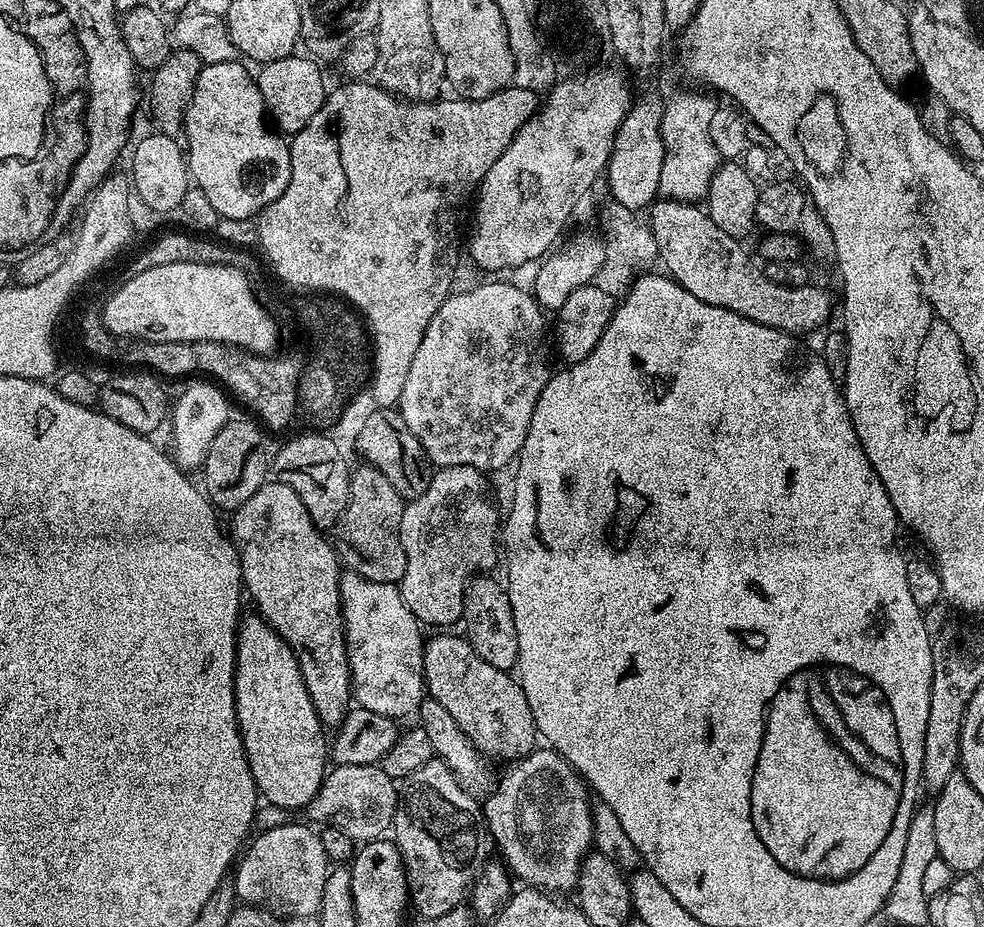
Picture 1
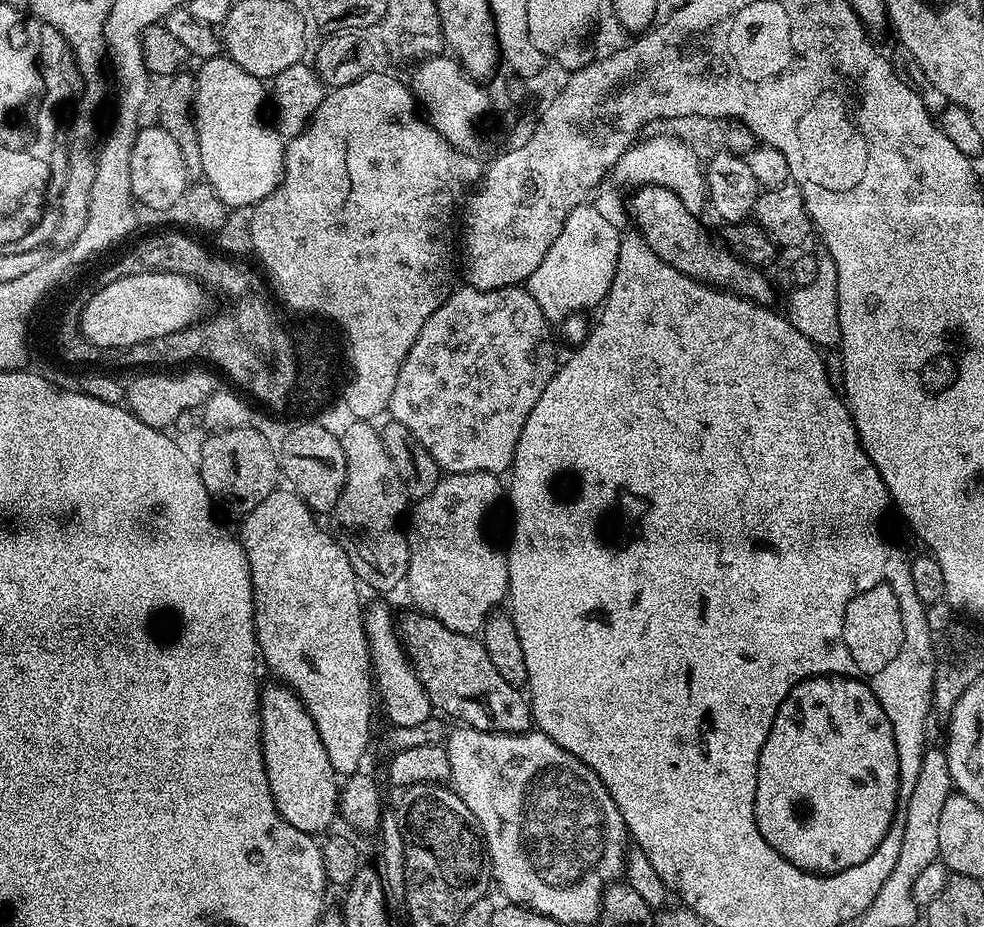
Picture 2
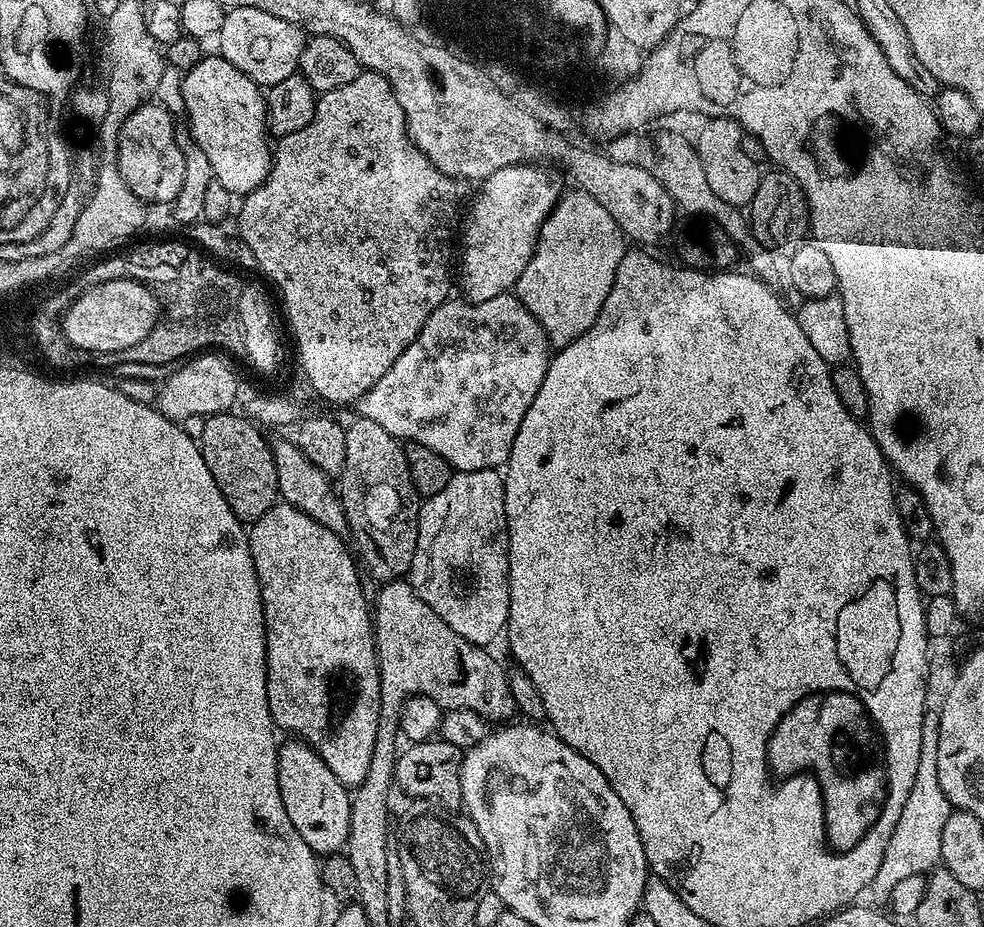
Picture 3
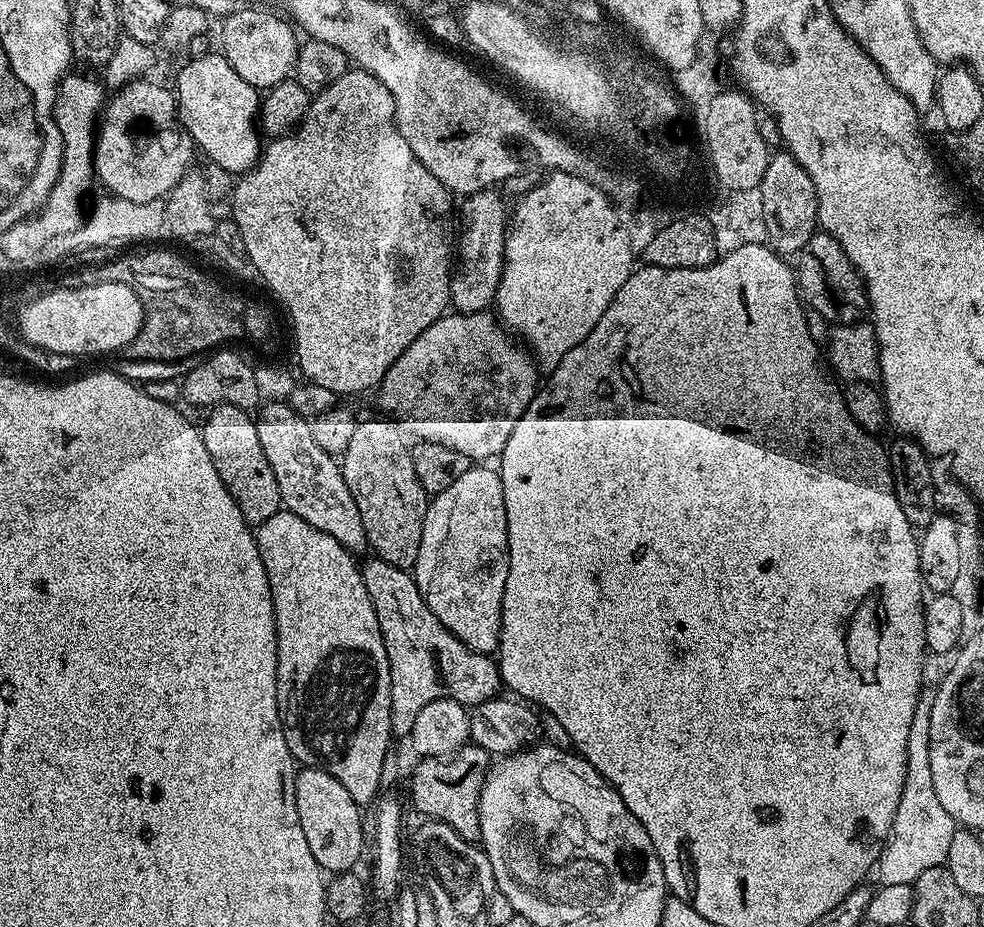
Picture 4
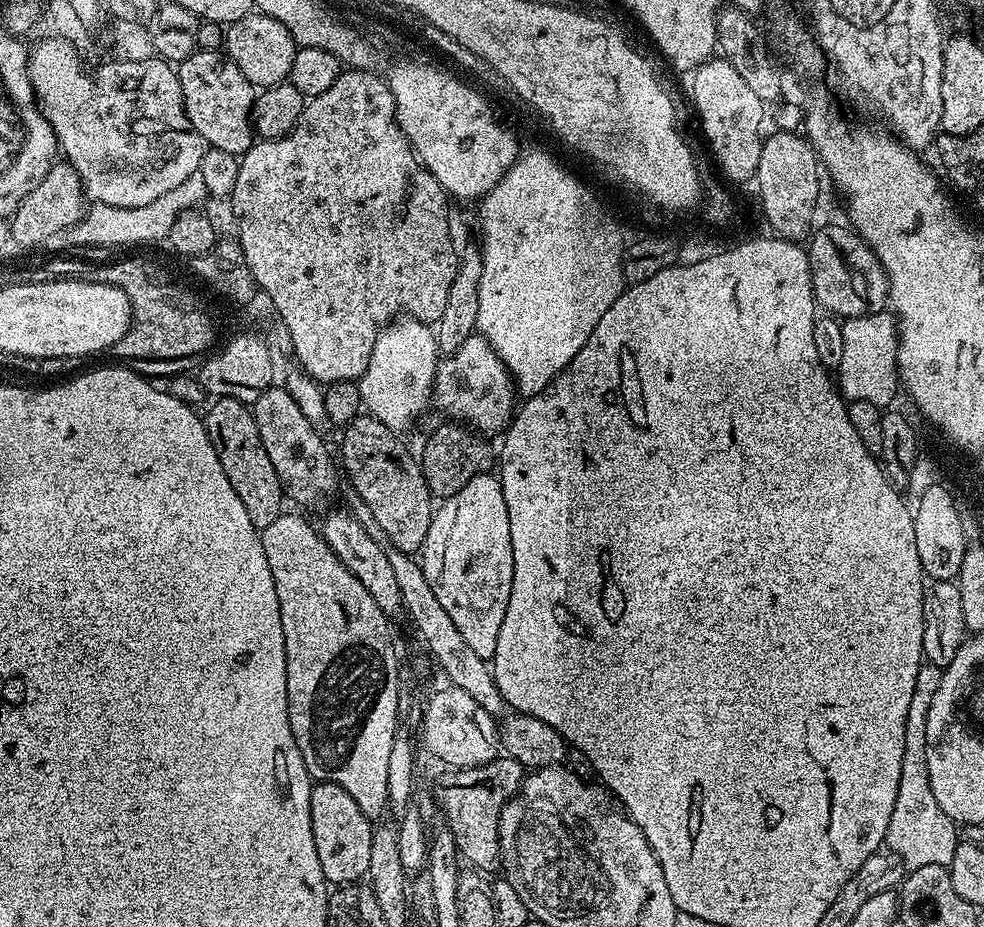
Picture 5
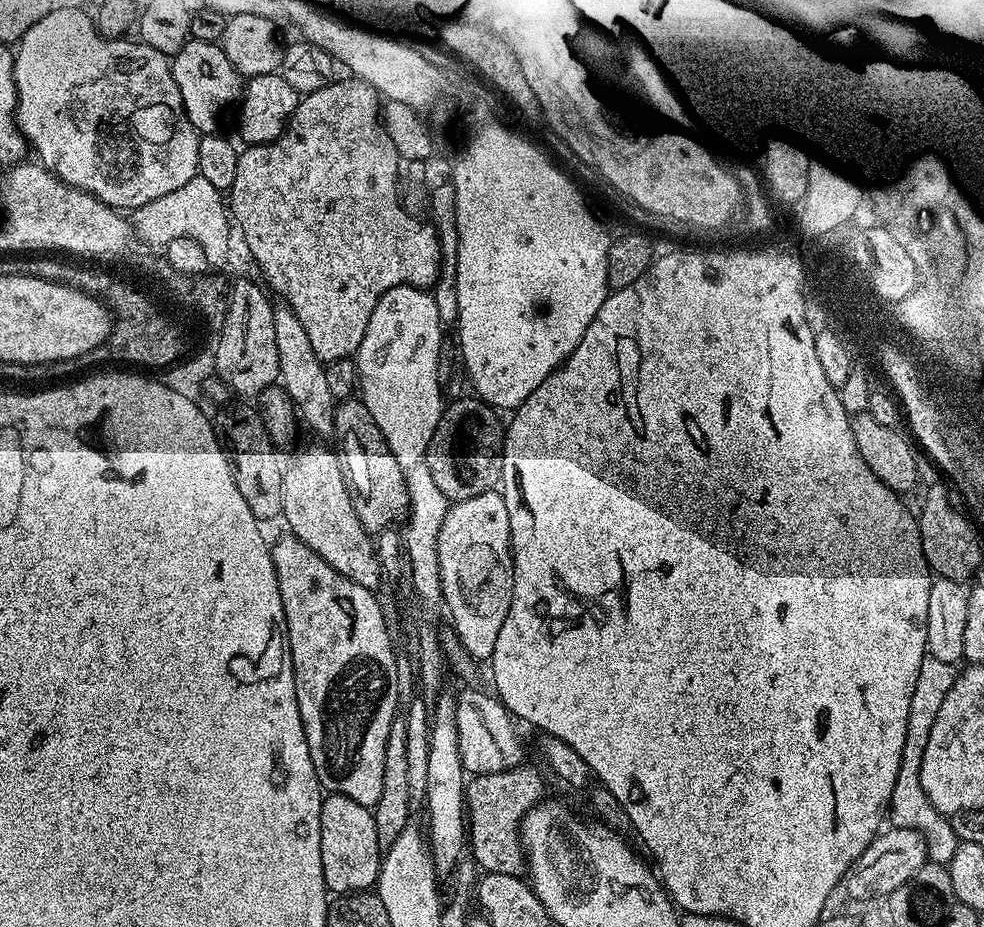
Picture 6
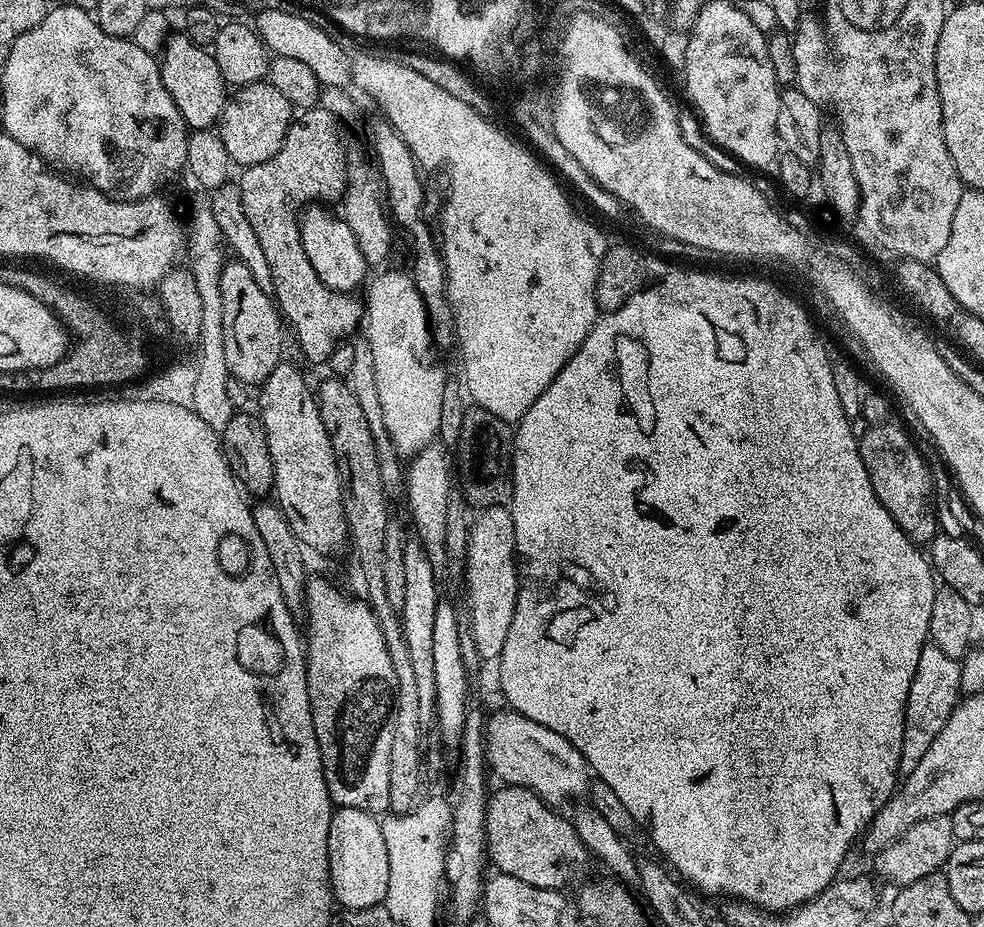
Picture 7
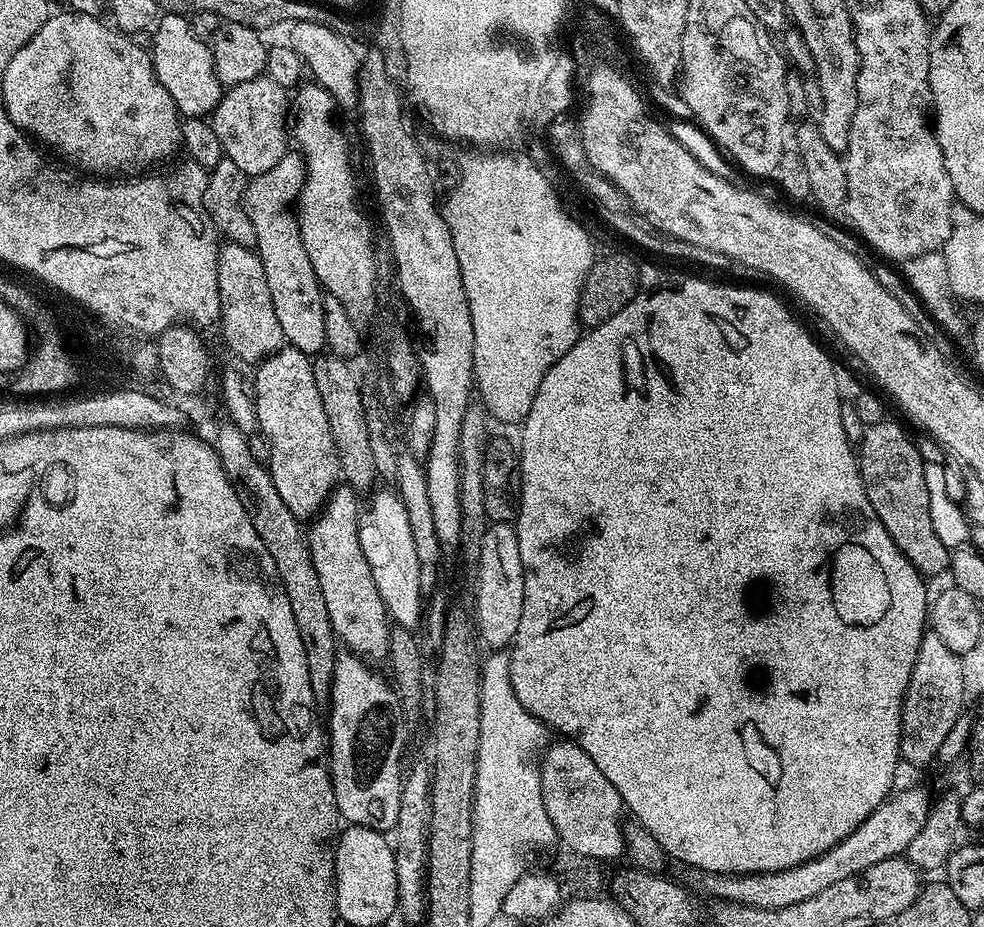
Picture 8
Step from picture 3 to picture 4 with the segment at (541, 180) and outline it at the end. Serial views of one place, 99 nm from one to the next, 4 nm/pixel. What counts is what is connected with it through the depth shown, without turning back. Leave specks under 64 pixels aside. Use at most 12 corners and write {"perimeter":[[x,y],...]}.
{"perimeter":[[499,191],[463,197],[450,304],[483,312],[504,269]]}

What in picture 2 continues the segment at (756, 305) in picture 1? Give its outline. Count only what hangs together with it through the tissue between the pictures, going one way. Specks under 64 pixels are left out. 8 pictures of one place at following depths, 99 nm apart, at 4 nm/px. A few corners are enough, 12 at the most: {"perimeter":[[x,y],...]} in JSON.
{"perimeter":[[660,185],[637,187],[630,220],[674,270],[771,305],[772,284]]}

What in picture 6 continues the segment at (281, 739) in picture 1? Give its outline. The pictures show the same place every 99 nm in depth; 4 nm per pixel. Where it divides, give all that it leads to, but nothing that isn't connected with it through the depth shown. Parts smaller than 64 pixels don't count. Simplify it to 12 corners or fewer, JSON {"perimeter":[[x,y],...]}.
{"perimeter":[[322,802],[329,893],[369,891],[381,859],[373,809]]}

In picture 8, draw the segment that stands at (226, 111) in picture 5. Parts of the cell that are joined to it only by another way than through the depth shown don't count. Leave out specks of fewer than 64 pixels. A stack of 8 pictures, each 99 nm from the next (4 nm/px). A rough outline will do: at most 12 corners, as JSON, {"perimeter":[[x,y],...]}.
{"perimeter":[[187,15],[150,36],[158,82],[181,117],[207,117],[222,85]]}

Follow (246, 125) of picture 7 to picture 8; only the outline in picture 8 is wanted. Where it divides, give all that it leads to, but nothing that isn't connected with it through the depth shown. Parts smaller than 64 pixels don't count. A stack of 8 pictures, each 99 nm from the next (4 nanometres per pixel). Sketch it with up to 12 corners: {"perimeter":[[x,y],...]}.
{"perimeter":[[265,74],[210,114],[248,178],[289,151],[289,93]]}

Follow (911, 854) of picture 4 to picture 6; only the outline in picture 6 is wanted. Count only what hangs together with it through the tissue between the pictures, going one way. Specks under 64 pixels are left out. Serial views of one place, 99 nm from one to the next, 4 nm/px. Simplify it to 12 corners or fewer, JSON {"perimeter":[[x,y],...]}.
{"perimeter":[[927,654],[918,666],[906,746],[886,813],[922,834],[945,866],[958,841],[920,775],[930,730],[958,668]]}

